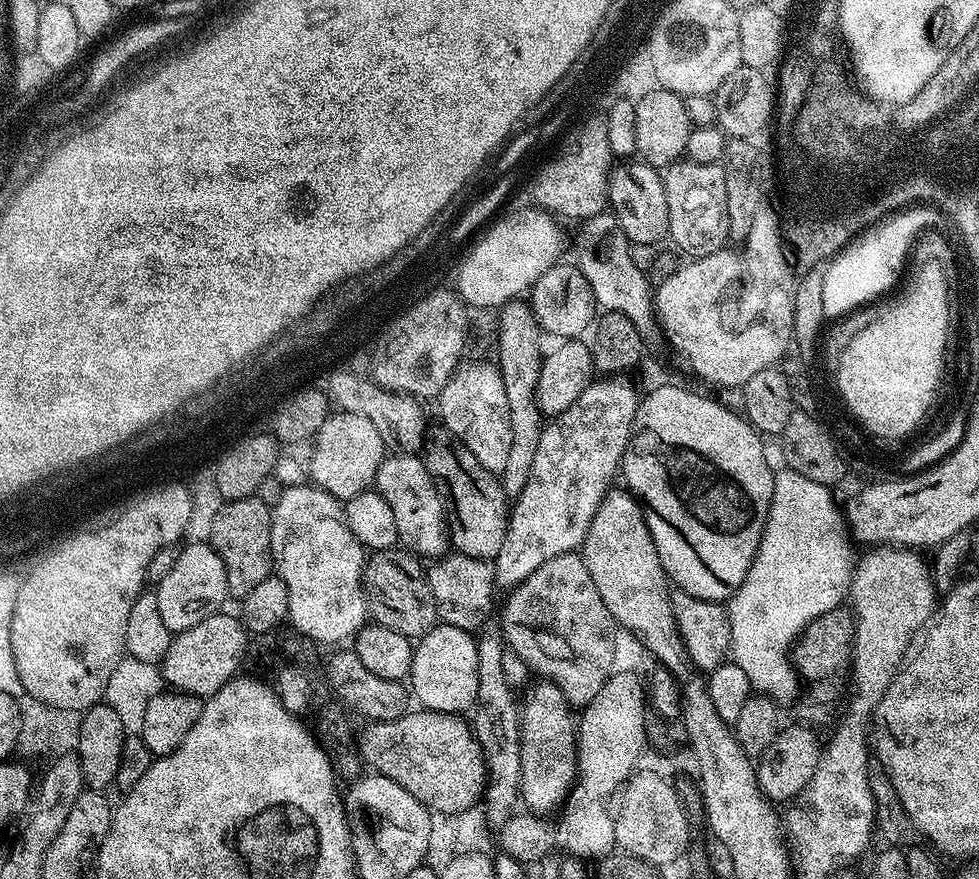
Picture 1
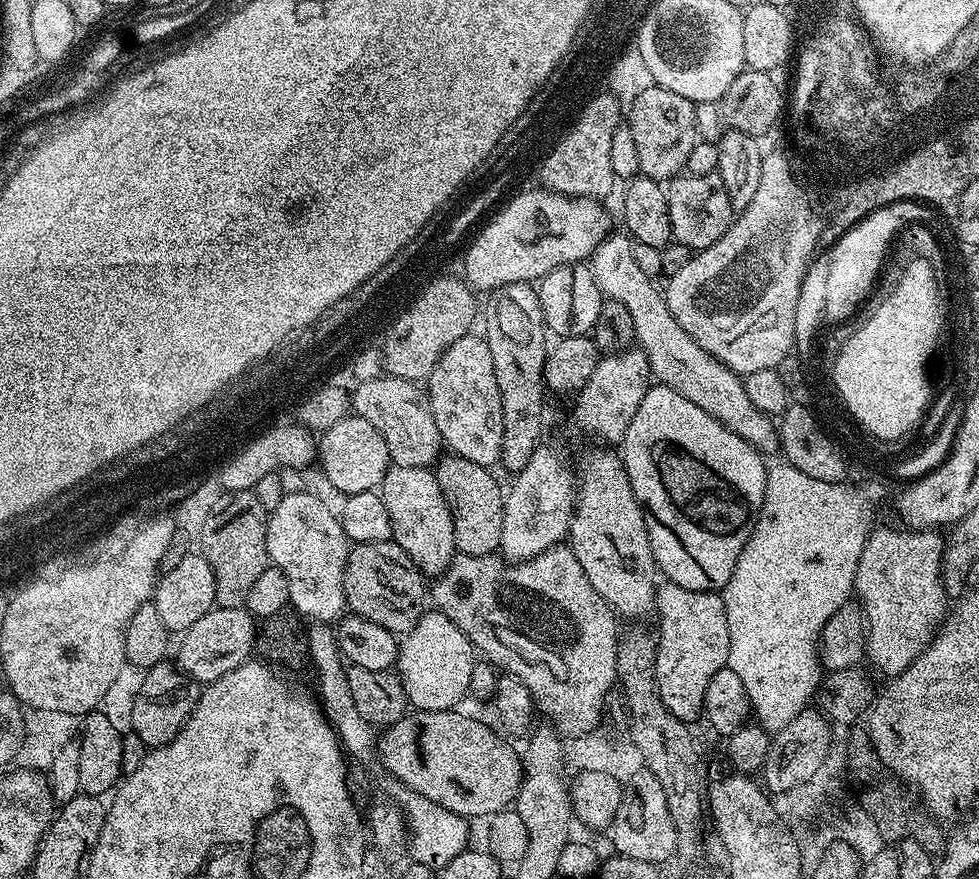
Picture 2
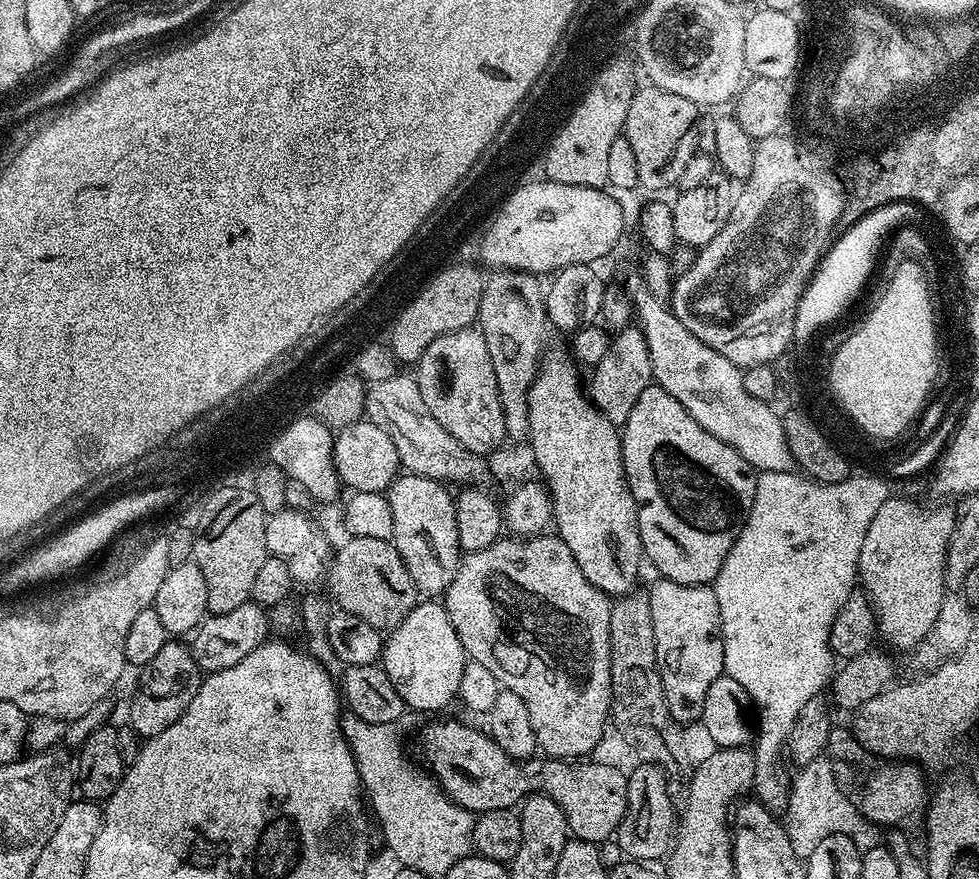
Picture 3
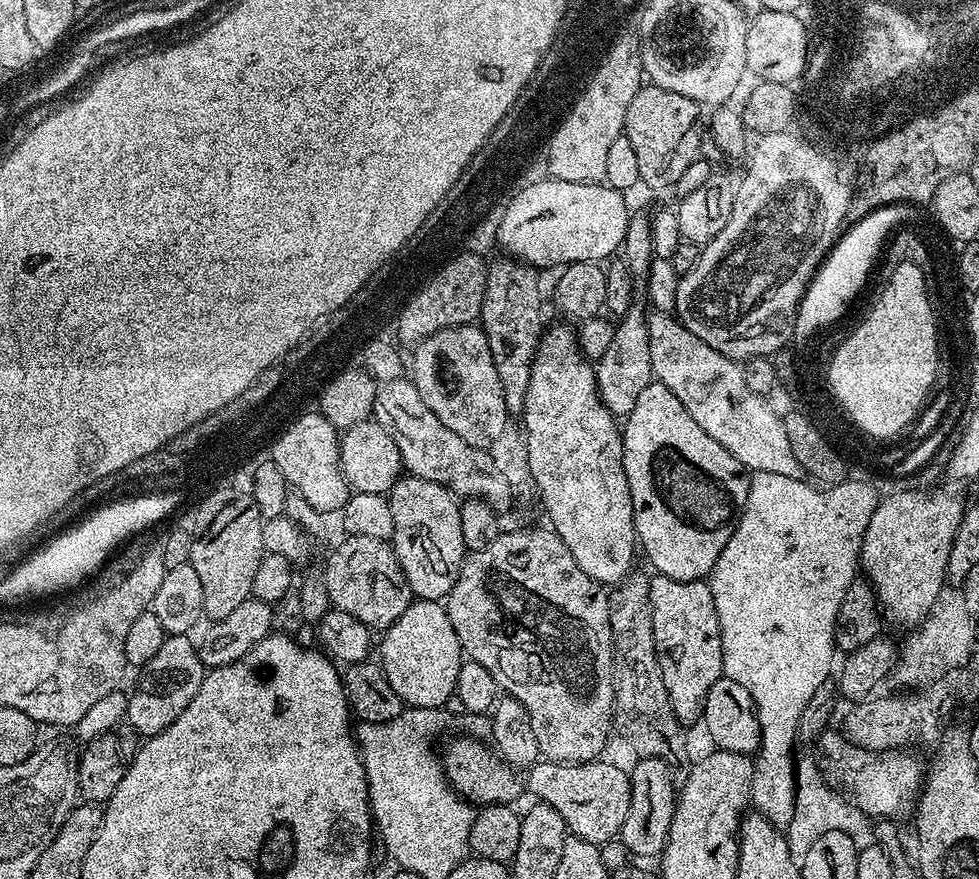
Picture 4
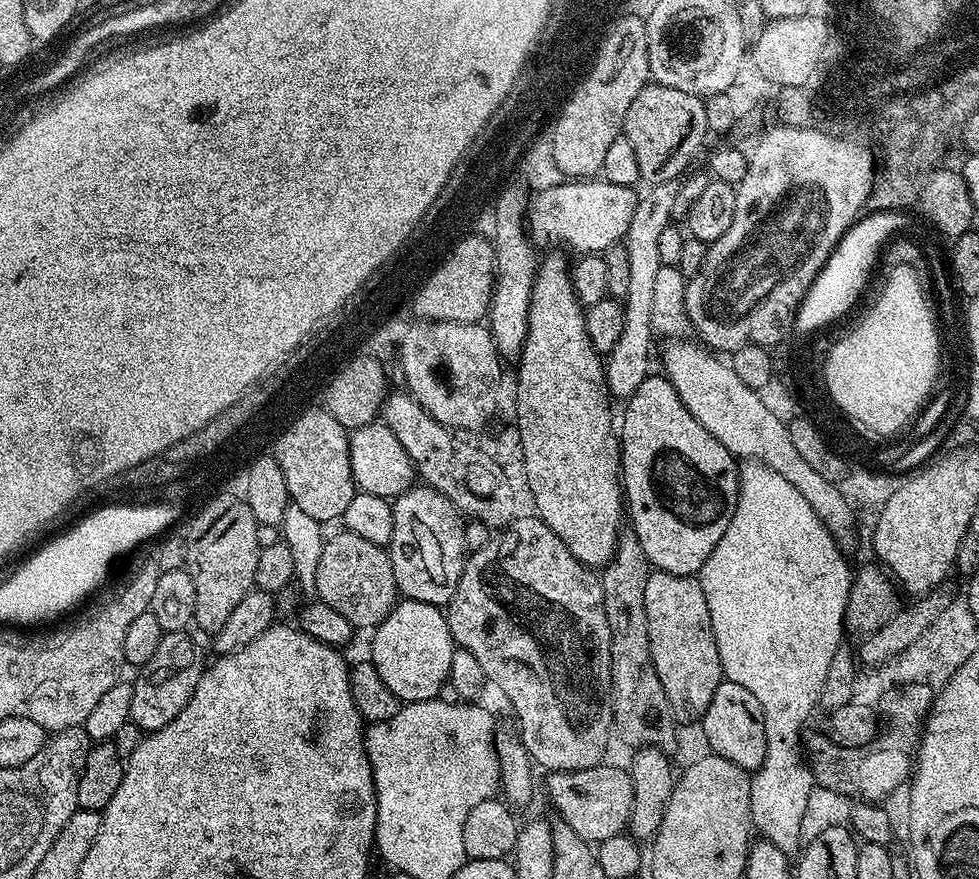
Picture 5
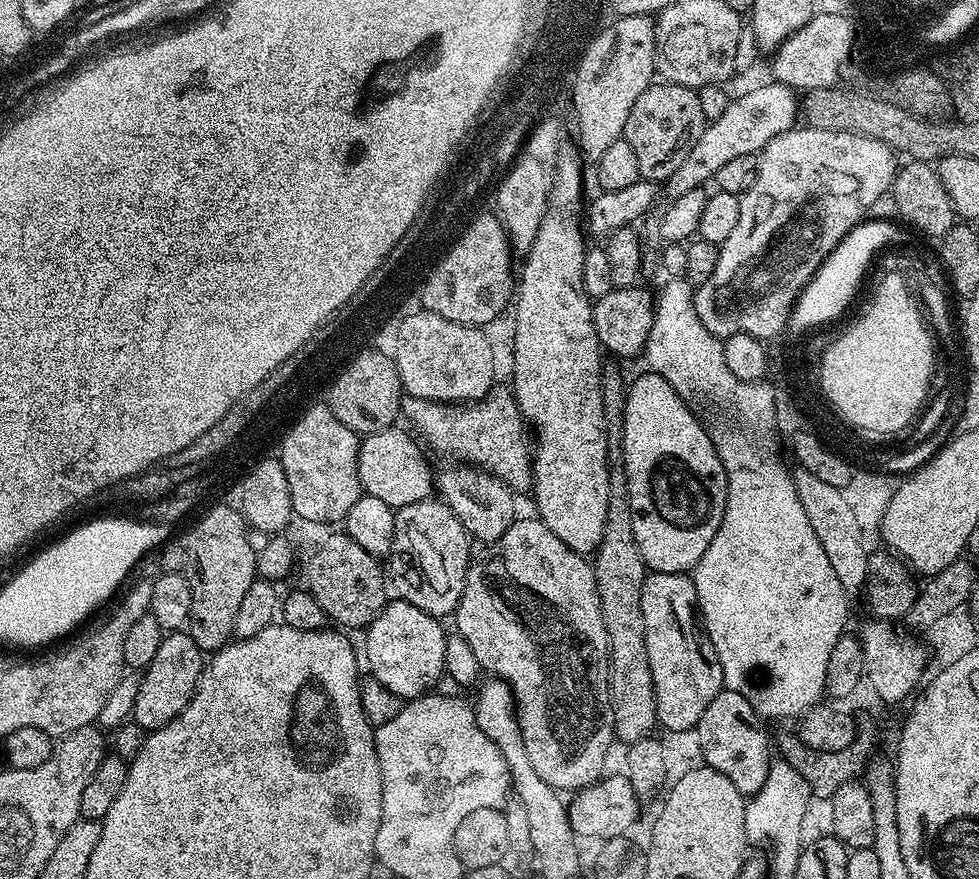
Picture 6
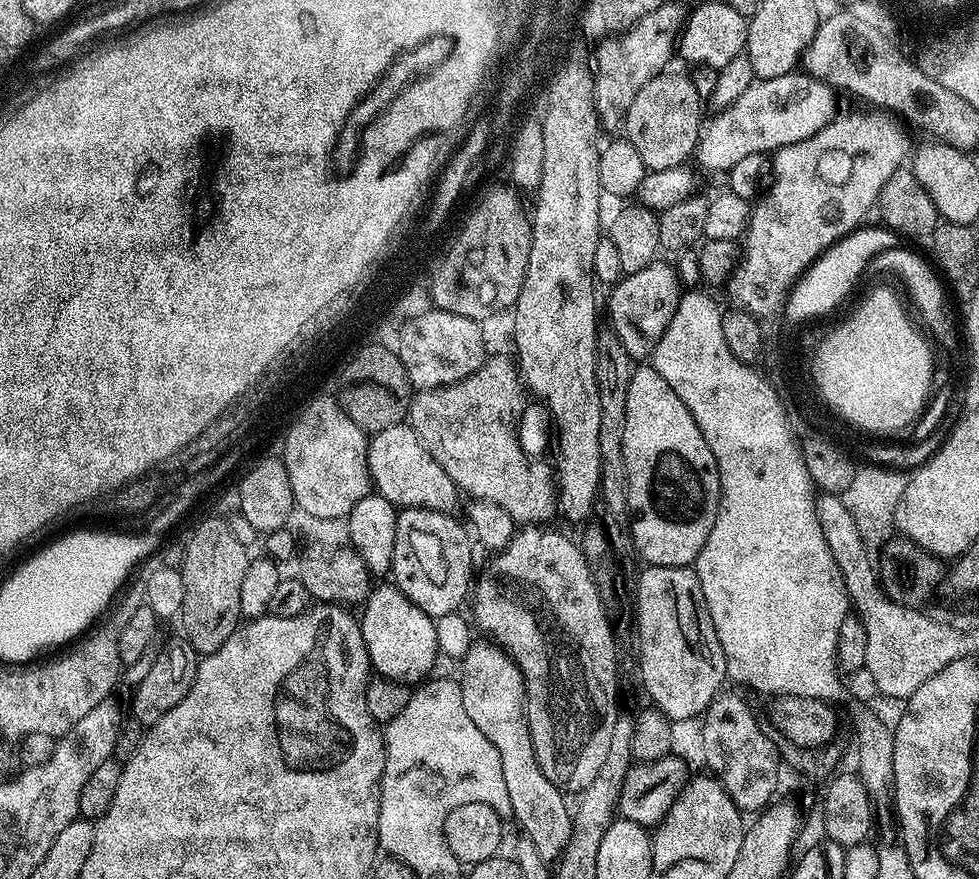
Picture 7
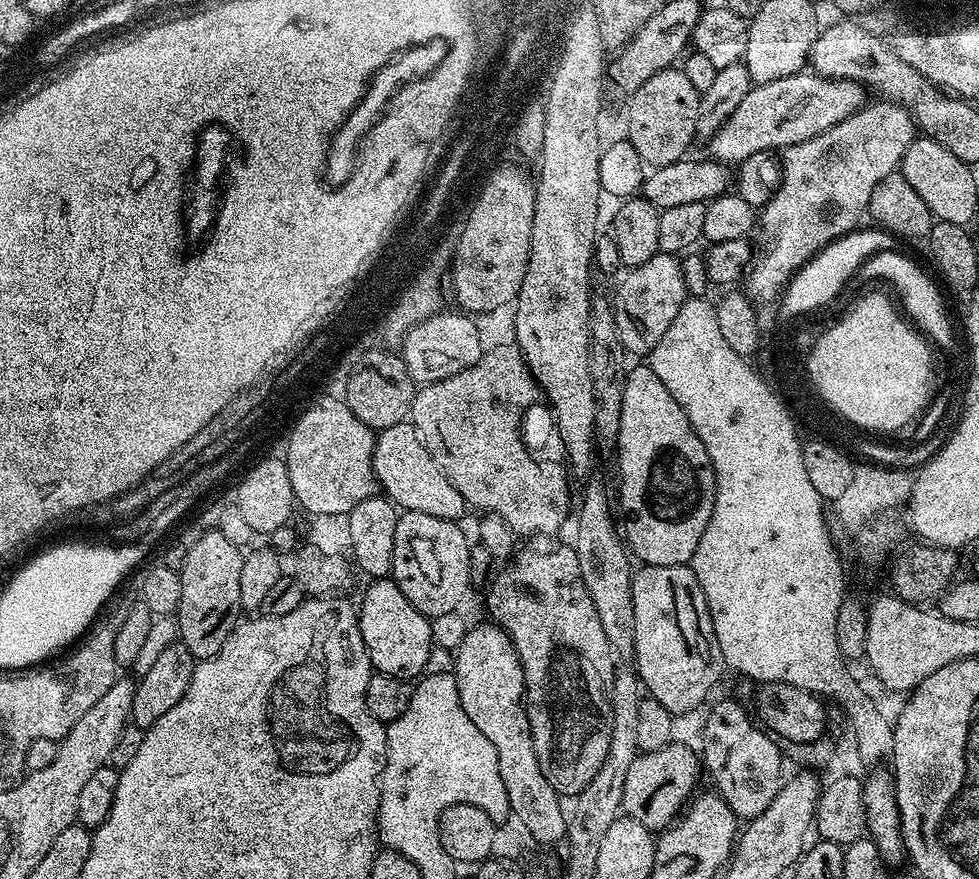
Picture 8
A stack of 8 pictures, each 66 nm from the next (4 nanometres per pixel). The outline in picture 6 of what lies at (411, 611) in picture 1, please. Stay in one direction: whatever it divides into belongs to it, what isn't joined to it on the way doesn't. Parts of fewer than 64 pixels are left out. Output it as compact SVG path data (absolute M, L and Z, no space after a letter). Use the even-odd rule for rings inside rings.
M337 530L328 536L316 548L316 553L308 560L307 591L322 606L325 617L335 622L341 629L367 629L386 603L386 572L380 569L381 561L364 550L354 538L343 531Z

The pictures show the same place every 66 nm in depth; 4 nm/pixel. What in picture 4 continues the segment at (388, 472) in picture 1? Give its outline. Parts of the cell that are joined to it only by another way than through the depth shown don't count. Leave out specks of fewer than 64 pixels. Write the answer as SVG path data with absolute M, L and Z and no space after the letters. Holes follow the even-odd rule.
M404 474L392 487L388 501L390 502L390 514L394 514L394 534L390 543L406 574L406 582L410 586L413 597L422 600L443 601L454 586L460 573L460 566L466 559L464 523L460 517L460 504L457 497L438 482Z

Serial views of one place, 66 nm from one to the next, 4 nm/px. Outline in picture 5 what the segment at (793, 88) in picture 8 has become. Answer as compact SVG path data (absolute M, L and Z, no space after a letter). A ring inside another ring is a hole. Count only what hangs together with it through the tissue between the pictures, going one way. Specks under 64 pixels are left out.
M676 180L653 184L648 193L641 195L636 202L634 218L630 218L630 226L622 241L626 256L630 258L630 290L622 298L624 309L624 325L622 334L618 334L618 342L614 342L611 352L607 353L604 365L604 382L613 397L627 398L638 390L638 386L650 375L648 363L652 360L652 311L654 310L654 281L658 270L664 267L658 251L662 230L670 226L670 213L674 206L674 198L678 184Z

